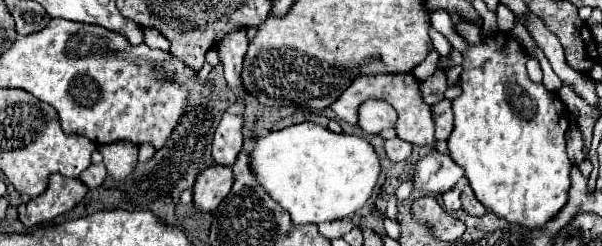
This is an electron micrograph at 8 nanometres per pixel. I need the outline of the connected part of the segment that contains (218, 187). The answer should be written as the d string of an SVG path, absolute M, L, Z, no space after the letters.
M207 167L193 185L193 205L197 211L213 211L229 193L233 183L231 167Z

